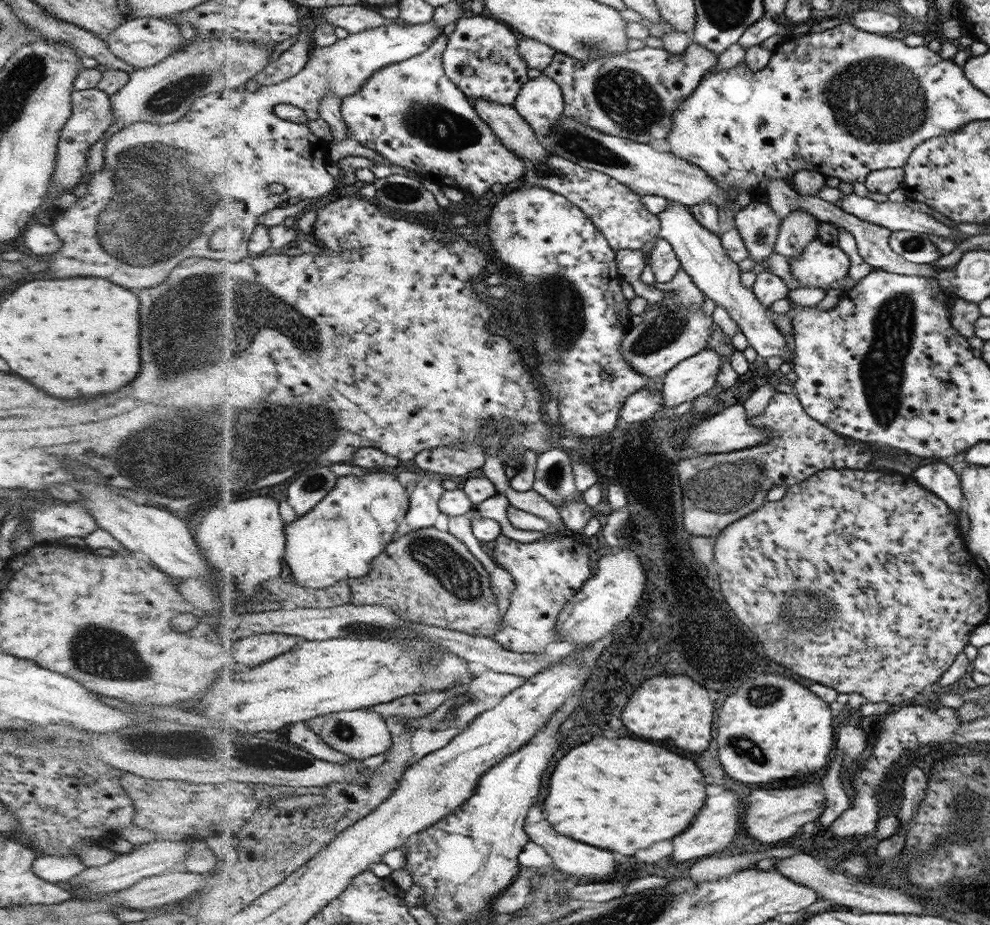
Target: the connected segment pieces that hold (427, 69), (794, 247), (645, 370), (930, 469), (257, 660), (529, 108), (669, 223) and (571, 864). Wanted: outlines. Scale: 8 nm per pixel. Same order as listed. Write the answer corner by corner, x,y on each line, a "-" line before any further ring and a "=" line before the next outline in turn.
443,34
430,50
416,58
394,63
378,71
359,93
343,100
342,110
350,139
376,151
394,165
434,179
439,186
462,189
472,199
480,199
494,184
506,186
524,177
529,166
513,150
494,138
493,130
484,124
480,114
472,107
470,97
449,78
445,67
449,37
=
799,208
791,212
779,226
774,253
796,258
817,237
820,222
806,210
=
664,299
658,304
650,305
642,316
643,323
624,336
620,351
625,360
646,378
668,374
678,363
700,354
712,344
710,326
714,322
712,316
708,317
701,308
692,310
691,313
687,306
=
934,460
932,463
916,469
912,472
912,476
917,480
918,484
923,485
930,492
945,500
946,504
949,504
949,507
957,514
960,524
961,516
959,516
959,512
961,511
965,495
964,490
961,488
961,481
956,476
956,472
950,467
949,462
946,460
=
256,634
235,642
235,658
248,669
260,667
278,656
286,655
296,648
298,640
288,634
=
540,75
521,88
513,108
535,134
550,135
564,115
564,93
557,82
=
669,201
668,206
656,215
661,221
659,238
672,246
673,252
681,262
681,268
688,273
705,298
710,298
716,305
727,310
731,318
737,322
740,332
745,334
749,346
757,352
757,356
765,359
779,356
785,360
790,351
786,345
786,338
772,319
770,307
762,304
753,289
746,288
742,283
742,272
738,269
738,262
726,253
719,234
713,233
698,221
691,208
676,201
=
541,820
538,823
532,823
526,825
526,832
530,835
530,840
536,844
543,846
544,850
553,858
553,863
562,872
566,874
572,874
572,876
578,876
578,878
594,878
595,882
597,878
612,878
614,872
618,872
616,869
616,862
614,862
614,854
608,852
608,850
602,850
602,848
596,848
596,846
588,846
584,842
578,842
578,840
572,840
568,836
562,836
558,834
556,830
548,828
550,824
546,820

